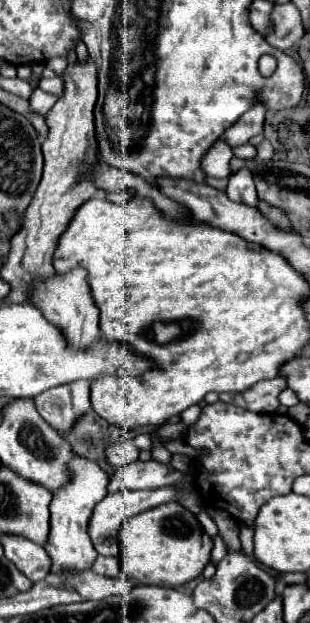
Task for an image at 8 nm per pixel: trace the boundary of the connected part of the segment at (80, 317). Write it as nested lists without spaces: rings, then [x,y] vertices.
[[[75,267],[67,273],[55,273],[55,277],[47,281],[47,285],[39,285],[39,293],[35,295],[35,301],[31,301],[31,305],[39,307],[39,311],[67,335],[73,347],[87,347],[101,335],[99,309],[91,297],[87,269],[83,267]]]

